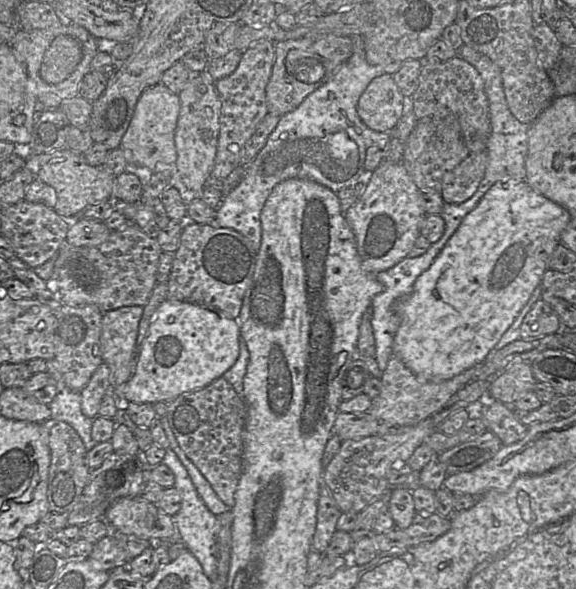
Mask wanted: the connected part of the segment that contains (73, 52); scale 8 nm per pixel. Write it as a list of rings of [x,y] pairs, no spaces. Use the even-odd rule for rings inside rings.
[[[68,34],[58,35],[47,47],[40,66],[40,77],[48,84],[65,80],[82,59],[80,43]]]

